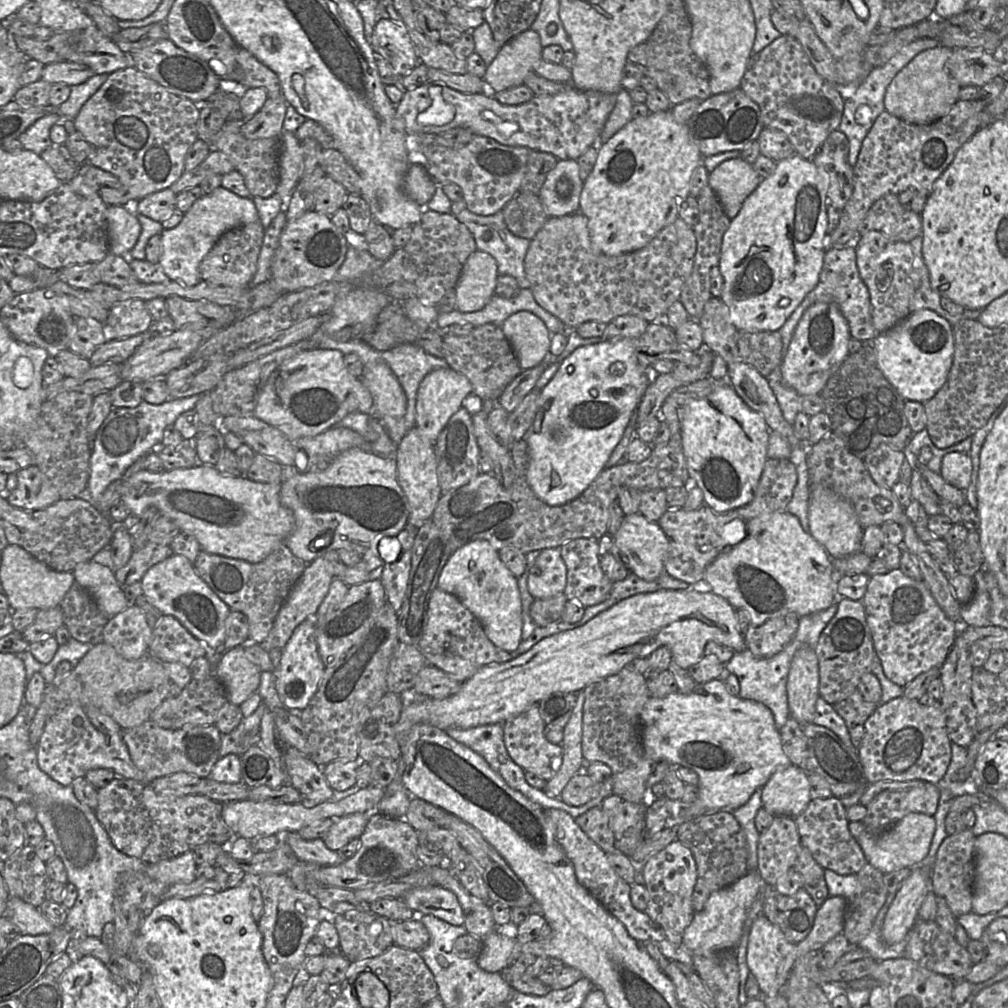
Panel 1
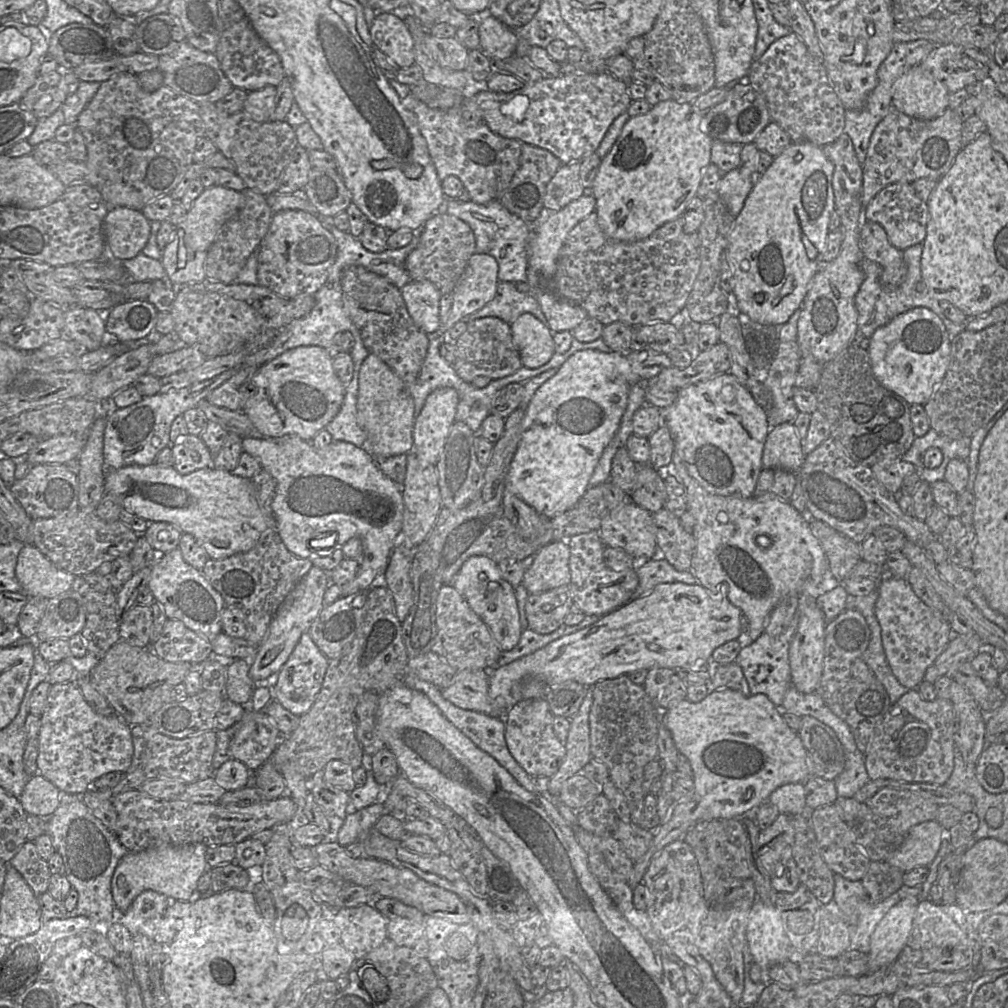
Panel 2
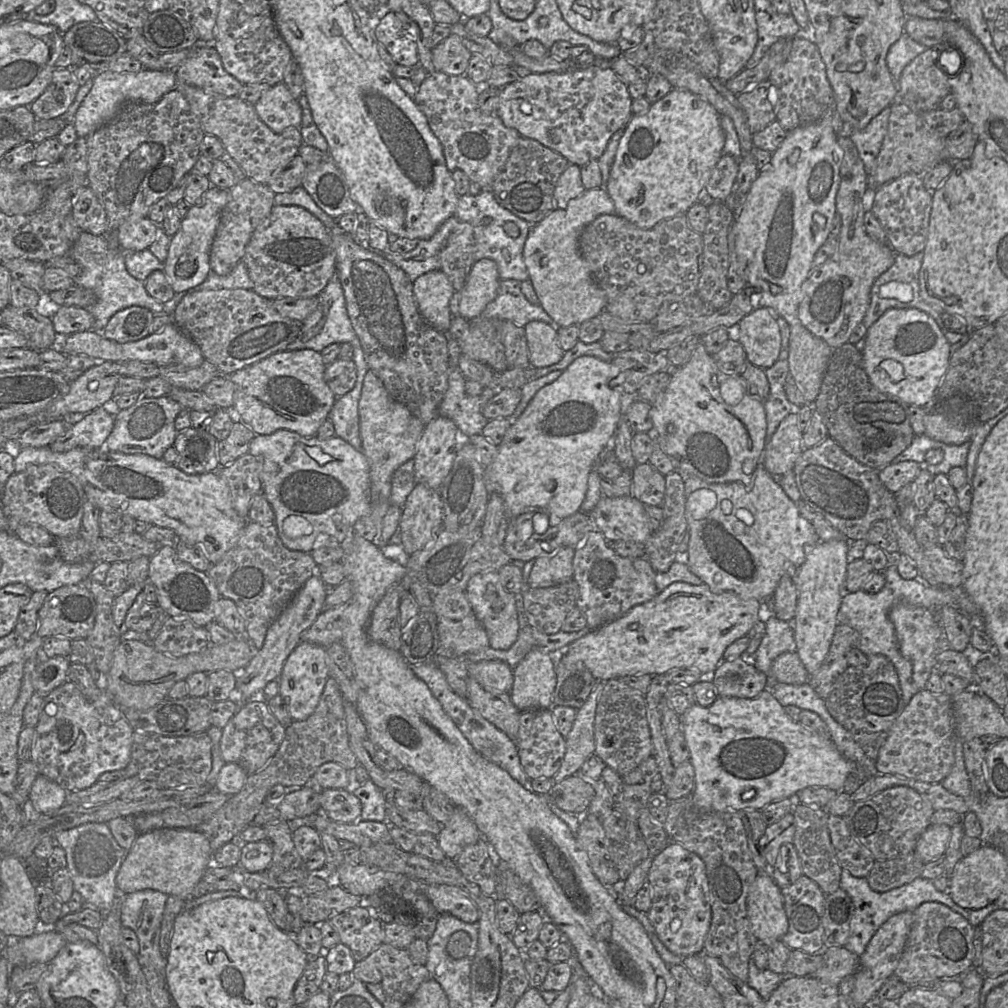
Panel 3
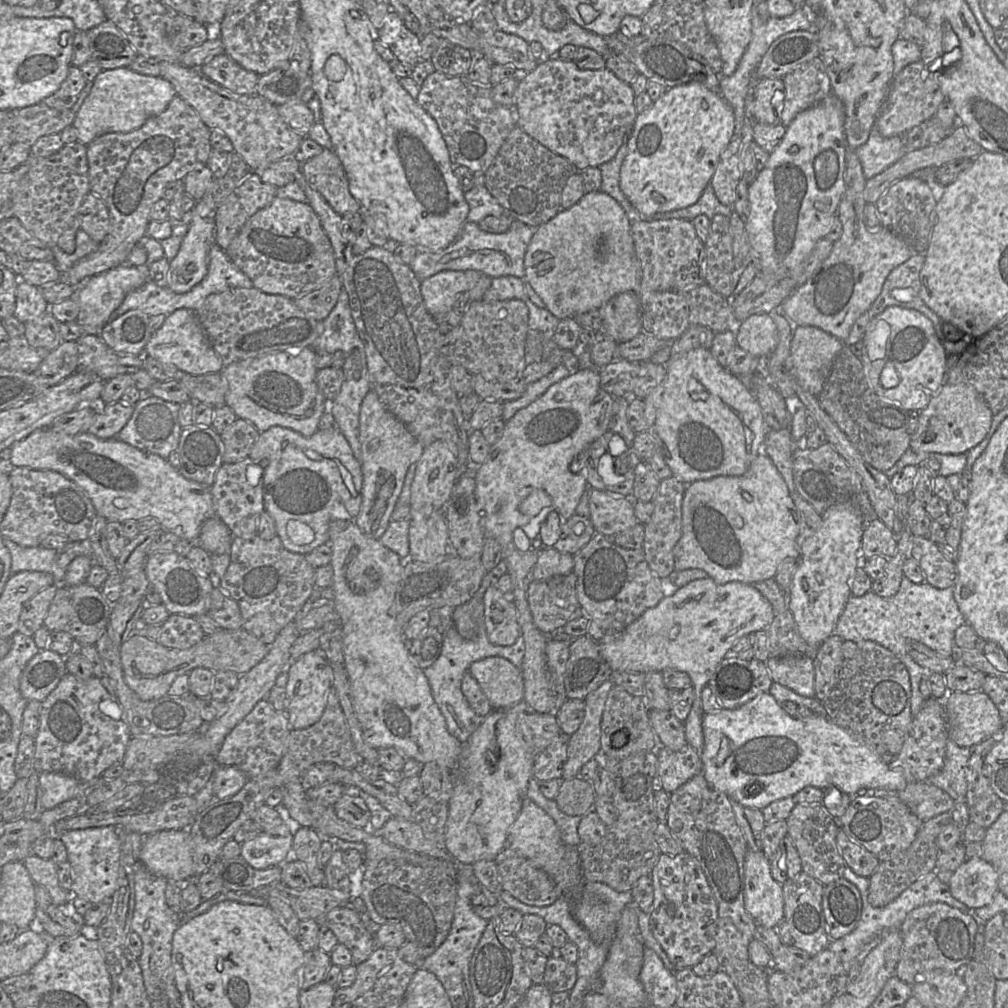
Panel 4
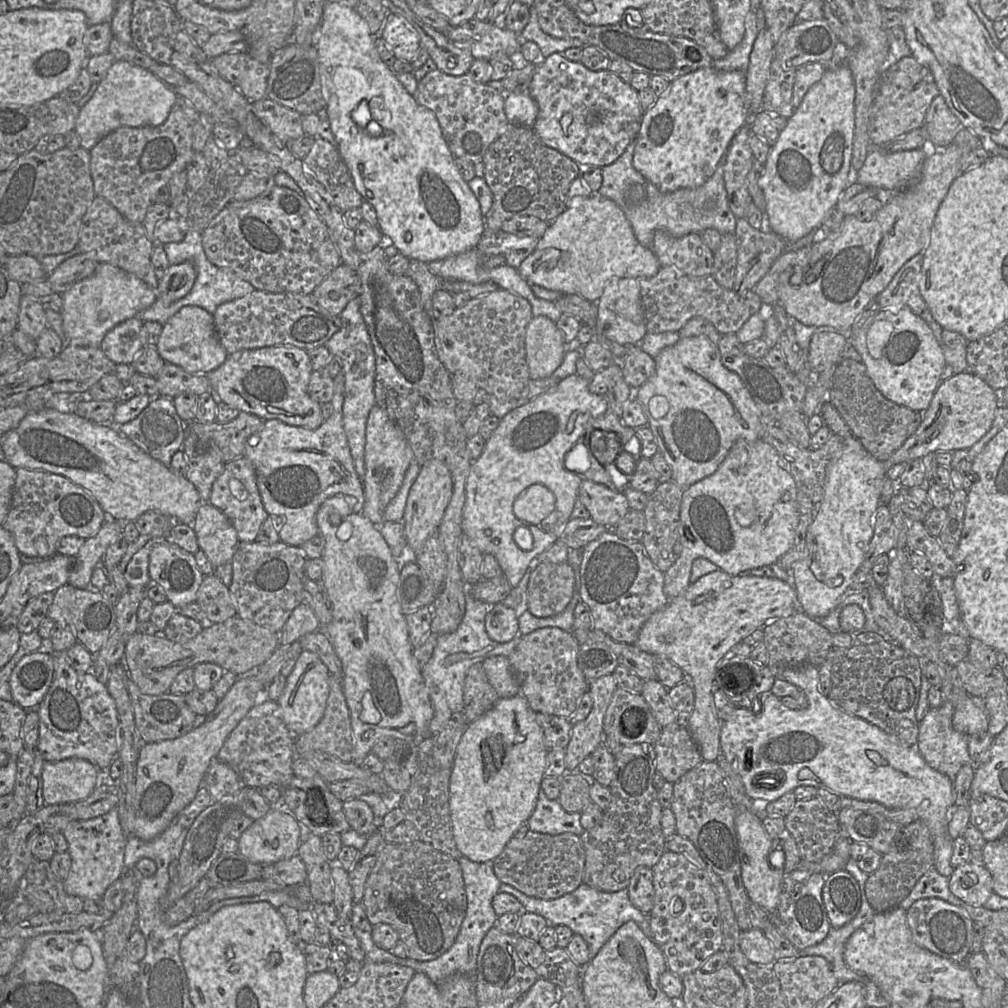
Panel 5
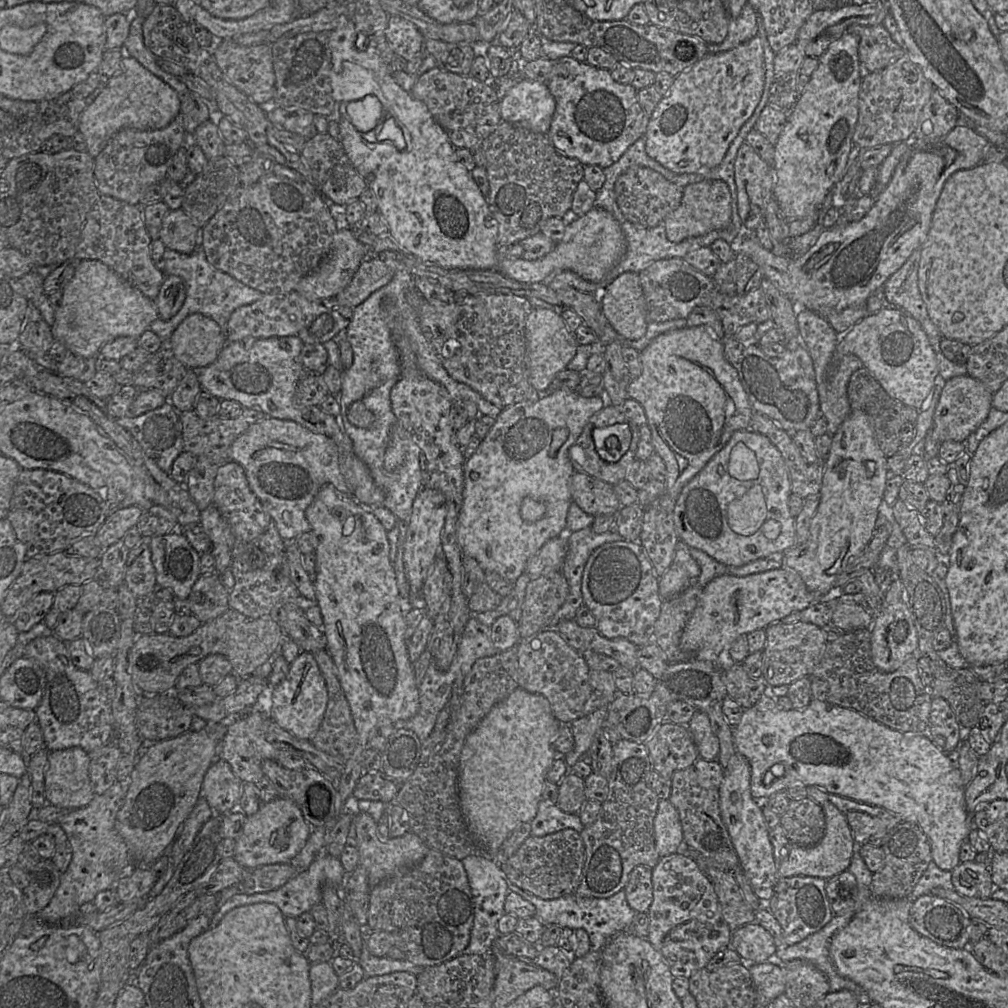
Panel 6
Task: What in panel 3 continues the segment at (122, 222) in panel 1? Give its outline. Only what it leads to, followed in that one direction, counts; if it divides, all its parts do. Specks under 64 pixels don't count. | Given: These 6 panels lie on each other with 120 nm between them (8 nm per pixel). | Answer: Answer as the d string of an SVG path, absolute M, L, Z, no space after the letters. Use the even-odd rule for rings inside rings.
M148 217L127 219L118 228L119 249L141 251L148 248L156 238L157 228Z

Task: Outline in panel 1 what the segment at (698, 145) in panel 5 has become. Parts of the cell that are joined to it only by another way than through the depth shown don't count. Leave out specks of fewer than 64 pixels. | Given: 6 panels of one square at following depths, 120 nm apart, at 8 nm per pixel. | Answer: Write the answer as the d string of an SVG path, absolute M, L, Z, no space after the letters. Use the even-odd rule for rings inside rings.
M670 110L630 121L600 148L594 169L580 196L579 212L588 219L593 251L619 256L647 246L662 229L679 217L680 207L690 195L692 174L701 163L703 157L692 141L687 125L678 123Z

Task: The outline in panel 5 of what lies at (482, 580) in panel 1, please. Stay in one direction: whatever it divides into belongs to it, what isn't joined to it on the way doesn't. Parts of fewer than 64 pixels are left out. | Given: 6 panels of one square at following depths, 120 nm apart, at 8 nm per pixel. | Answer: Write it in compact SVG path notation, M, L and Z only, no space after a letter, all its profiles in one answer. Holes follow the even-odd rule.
M502 602L491 605L485 618L488 636L499 643L511 641L519 633L519 618L515 611Z

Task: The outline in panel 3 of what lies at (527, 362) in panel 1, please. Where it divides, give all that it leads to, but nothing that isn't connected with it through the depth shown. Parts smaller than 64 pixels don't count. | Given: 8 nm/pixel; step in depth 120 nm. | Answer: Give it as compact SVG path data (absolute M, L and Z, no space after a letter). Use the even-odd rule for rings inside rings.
M534 320L527 323L524 330L531 367L548 367L562 359L565 352L558 344L557 327Z

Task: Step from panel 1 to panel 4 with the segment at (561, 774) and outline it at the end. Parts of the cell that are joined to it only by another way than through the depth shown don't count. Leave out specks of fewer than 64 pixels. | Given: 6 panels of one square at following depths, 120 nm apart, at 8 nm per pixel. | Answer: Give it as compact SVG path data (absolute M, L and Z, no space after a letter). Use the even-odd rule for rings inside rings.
M609 678L590 692L585 700L584 716L578 728L566 739L567 760L562 778L579 776L579 770L600 753L601 719L607 695L614 683Z

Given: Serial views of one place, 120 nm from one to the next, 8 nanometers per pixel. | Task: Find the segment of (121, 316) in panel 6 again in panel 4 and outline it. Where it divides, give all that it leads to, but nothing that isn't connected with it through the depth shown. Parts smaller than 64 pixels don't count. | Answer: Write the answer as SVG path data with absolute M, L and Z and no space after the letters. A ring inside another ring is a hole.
M121 264L82 281L75 290L75 300L79 306L76 322L83 334L99 335L110 321L111 314L121 305L125 296L145 284L148 280L148 266Z

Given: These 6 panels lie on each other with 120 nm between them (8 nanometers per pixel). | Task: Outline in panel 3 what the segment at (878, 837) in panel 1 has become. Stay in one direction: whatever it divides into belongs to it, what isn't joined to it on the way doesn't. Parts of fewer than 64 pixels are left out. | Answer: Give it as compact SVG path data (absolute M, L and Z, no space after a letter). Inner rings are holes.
M930 824L920 835L915 845L914 853L923 864L927 864L944 855L948 847L951 828L944 824Z

